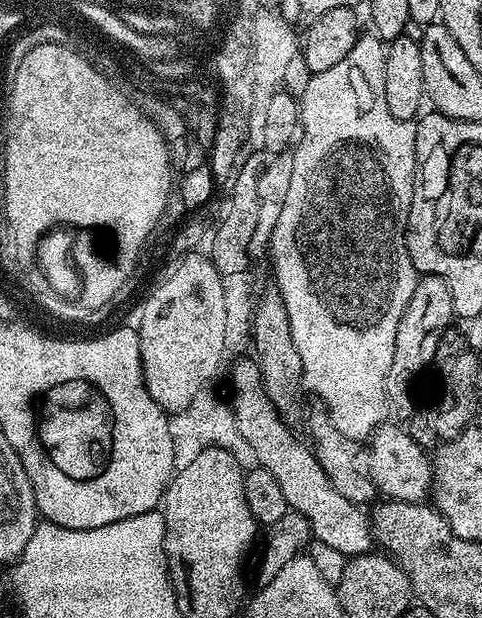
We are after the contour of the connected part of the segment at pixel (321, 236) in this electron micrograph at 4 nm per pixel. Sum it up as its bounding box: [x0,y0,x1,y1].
[269,35,420,442]

